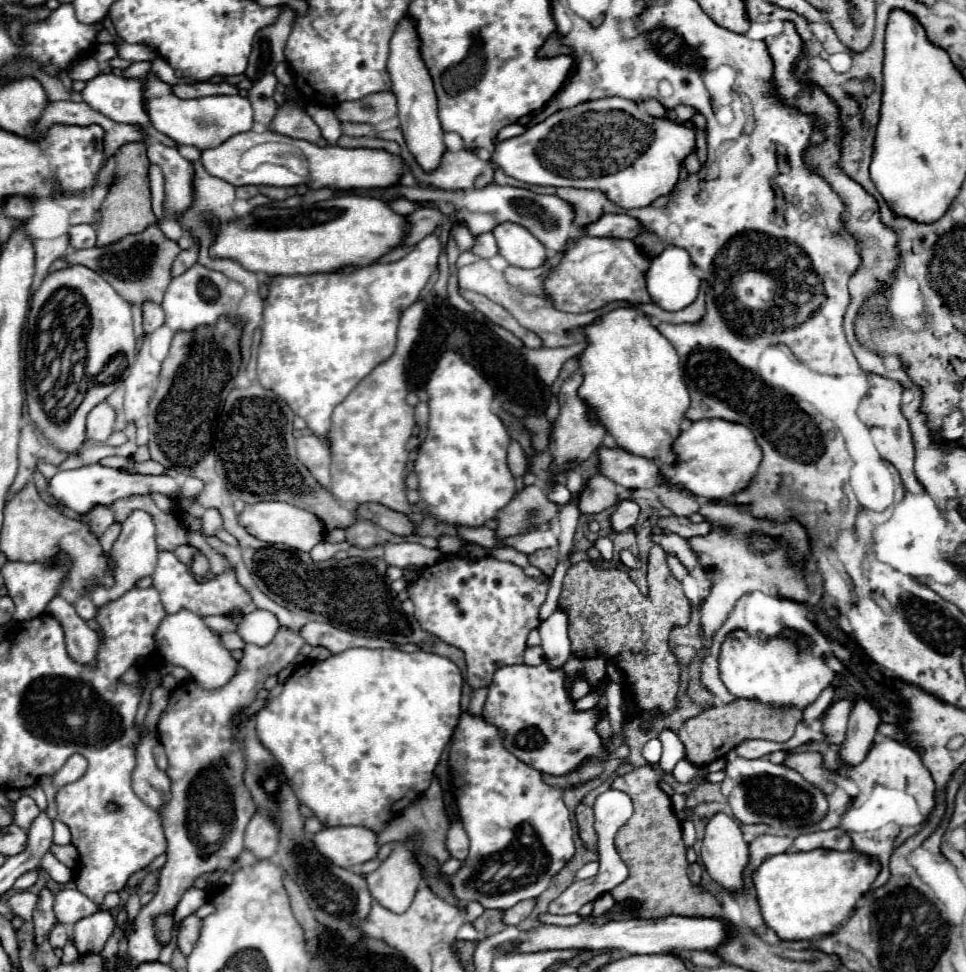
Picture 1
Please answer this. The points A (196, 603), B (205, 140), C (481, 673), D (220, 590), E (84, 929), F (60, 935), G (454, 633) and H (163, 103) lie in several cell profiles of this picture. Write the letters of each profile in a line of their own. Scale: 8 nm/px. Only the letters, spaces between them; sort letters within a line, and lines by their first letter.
A D
B H
C G
E
F

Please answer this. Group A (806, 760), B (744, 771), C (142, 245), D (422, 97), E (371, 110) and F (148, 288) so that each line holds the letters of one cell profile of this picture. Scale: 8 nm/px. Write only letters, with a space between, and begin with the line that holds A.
A
B
C F
D
E

